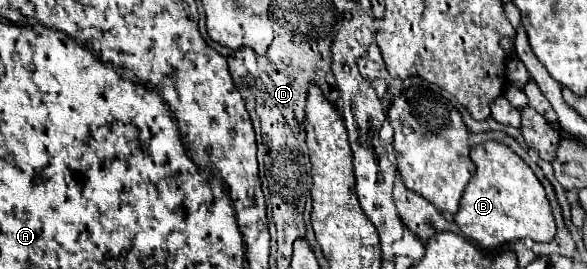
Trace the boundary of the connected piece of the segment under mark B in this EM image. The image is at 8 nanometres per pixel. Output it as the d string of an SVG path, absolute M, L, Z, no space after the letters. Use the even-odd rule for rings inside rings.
M483 142L471 148L471 160L477 170L469 180L455 224L465 236L483 248L495 248L503 242L531 238L533 242L551 242L555 236L555 220L545 190L533 170L505 144Z

